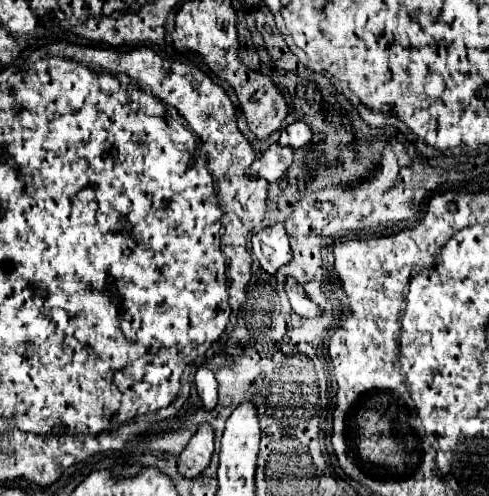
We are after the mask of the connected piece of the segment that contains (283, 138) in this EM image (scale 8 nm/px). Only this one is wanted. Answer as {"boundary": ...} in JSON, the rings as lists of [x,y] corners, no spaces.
{"boundary":[[[293,122],[285,128],[281,128],[281,136],[279,136],[279,144],[281,146],[289,146],[293,150],[305,146],[311,140],[311,128],[305,122]]]}

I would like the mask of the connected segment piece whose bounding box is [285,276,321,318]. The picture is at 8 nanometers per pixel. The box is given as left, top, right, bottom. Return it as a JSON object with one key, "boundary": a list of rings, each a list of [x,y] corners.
{"boundary":[[[287,276],[285,286],[287,286],[287,298],[289,298],[289,302],[291,302],[291,308],[293,308],[301,318],[317,318],[317,316],[321,316],[321,310],[307,298],[303,286],[299,286],[295,278]]]}

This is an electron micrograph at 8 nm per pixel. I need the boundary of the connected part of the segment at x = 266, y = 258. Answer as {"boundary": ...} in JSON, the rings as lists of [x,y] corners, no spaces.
{"boundary":[[[273,224],[253,234],[253,254],[269,274],[275,274],[277,268],[287,264],[291,260],[291,248],[283,224]]]}

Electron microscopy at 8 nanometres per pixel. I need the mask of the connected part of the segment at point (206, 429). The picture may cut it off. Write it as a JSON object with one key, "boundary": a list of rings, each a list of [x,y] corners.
{"boundary":[[[201,424],[185,450],[179,454],[179,472],[183,472],[187,478],[199,476],[199,472],[203,472],[211,460],[213,438],[213,428],[209,424]]]}

